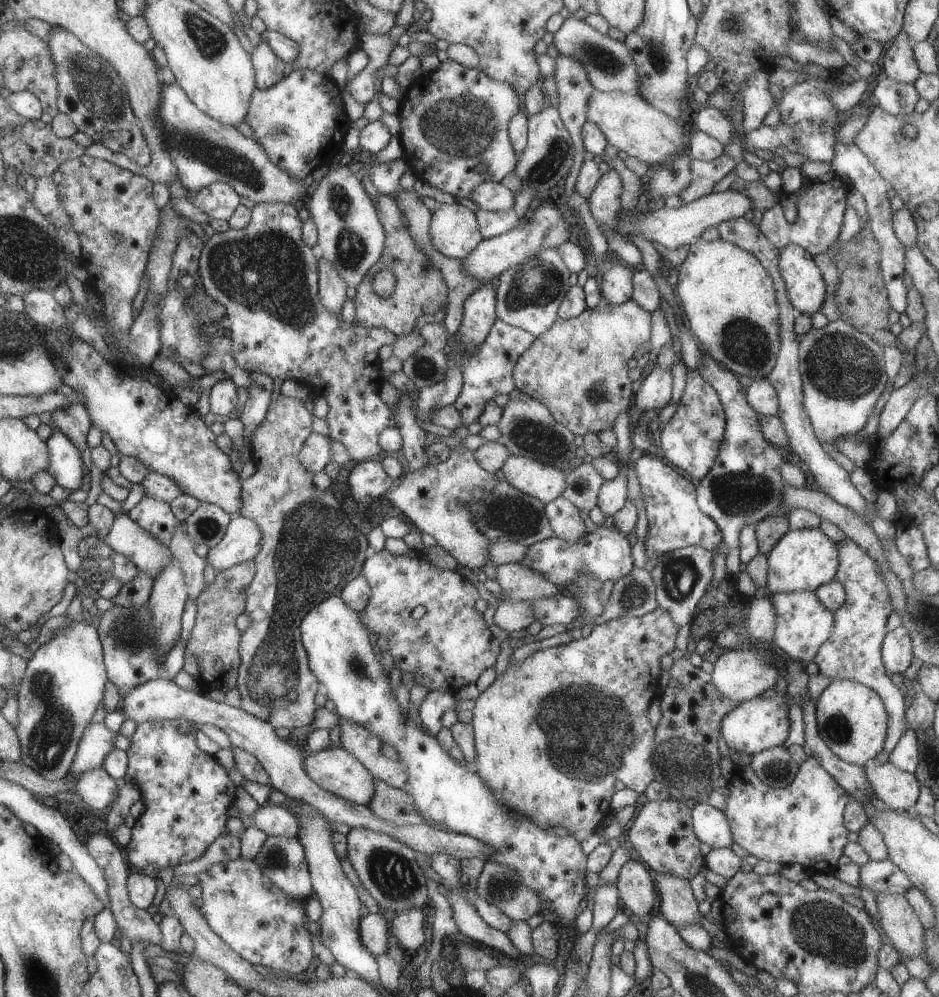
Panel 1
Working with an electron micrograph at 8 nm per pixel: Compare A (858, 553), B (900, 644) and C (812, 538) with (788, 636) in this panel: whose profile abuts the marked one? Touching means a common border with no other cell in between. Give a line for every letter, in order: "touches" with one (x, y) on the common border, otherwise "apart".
A: touches (827, 636)
B: apart
C: touches (790, 591)

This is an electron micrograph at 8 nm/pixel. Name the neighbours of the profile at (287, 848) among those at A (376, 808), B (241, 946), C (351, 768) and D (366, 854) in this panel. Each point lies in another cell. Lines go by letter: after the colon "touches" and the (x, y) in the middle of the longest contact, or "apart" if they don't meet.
A: apart
B: touches (274, 884)
C: apart
D: apart

